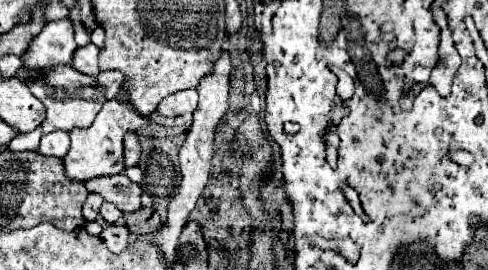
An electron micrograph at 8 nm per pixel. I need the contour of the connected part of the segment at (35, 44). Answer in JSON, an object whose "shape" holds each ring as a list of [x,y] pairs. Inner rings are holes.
{"shape":[[[68,16],[48,22],[42,32],[30,40],[16,78],[26,82],[30,78],[44,76],[42,70],[70,64],[76,48],[78,46],[74,42],[74,26]]]}

